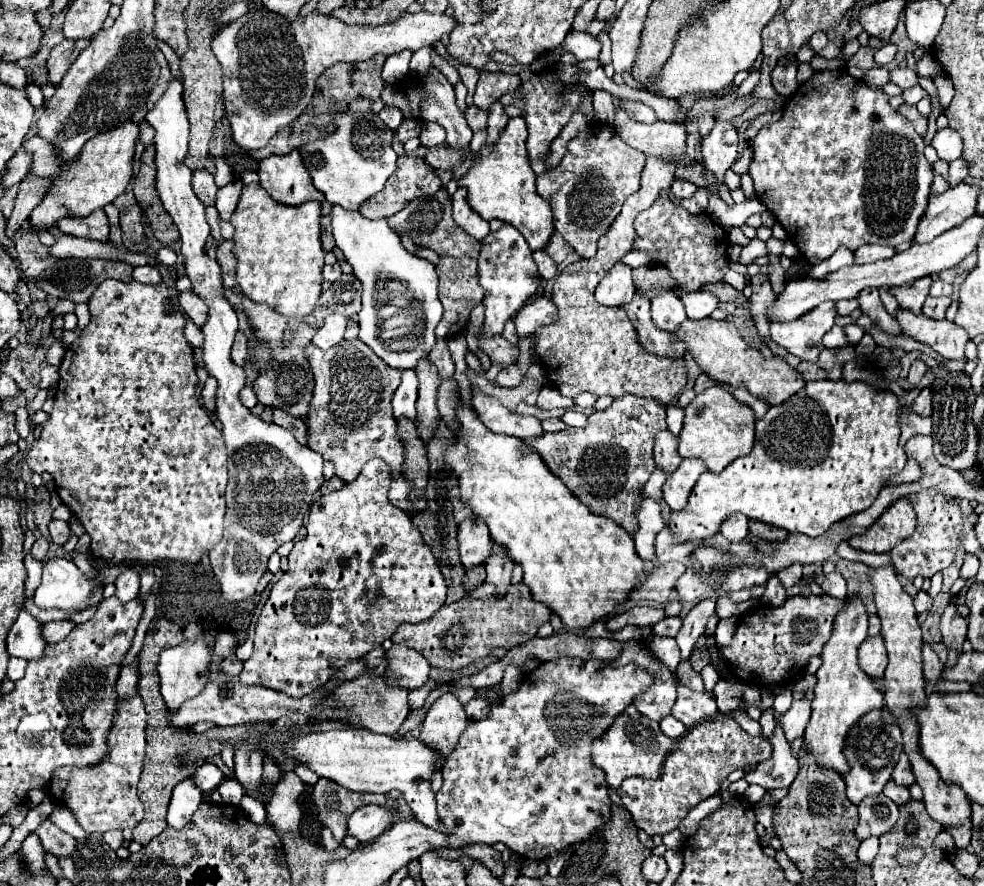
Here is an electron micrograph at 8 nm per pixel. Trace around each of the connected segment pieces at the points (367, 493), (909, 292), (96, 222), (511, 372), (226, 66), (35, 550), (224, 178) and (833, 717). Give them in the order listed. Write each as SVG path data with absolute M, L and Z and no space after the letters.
M369 459L365 463L365 467L361 469L359 477L351 483L345 483L343 489L333 491L329 495L323 495L319 501L315 501L315 505L311 507L309 513L309 521L307 521L307 535L305 539L297 541L289 553L289 571L285 575L281 575L281 579L275 583L275 587L271 589L271 595L259 615L257 621L257 629L255 629L255 649L249 661L245 661L243 671L239 675L239 681L245 685L263 685L263 687L271 687L275 691L283 691L291 697L303 697L313 693L315 689L319 689L321 685L325 685L345 663L361 659L365 653L369 653L371 649L379 647L383 643L383 639L389 639L397 627L401 623L419 623L425 621L429 617L433 617L445 603L445 595L447 595L447 587L445 587L445 579L439 571L437 559L433 557L429 545L425 545L419 529L411 523L411 517L407 513L403 513L401 509L397 509L395 505L391 505L391 501L387 499L387 491L391 485L391 467L383 461L383 459Z
M917 279L913 283L907 283L907 285L901 285L901 287L893 287L889 289L891 295L895 295L895 299L899 301L901 307L913 311L913 313L921 313L921 307L923 307L923 301L927 299L929 295L929 287L931 287L931 281L933 279Z
M103 209L91 213L86 218L65 218L57 224L57 228L64 233L95 241L105 241L109 237L109 223Z
M511 365L509 369L501 369L499 375L497 375L497 385L499 387L507 387L507 389L513 389L521 383L521 371L517 365Z
M257 9L249 11L237 21L219 25L215 29L215 35L211 39L211 49L221 63L223 69L223 99L225 99L225 111L227 119L233 127L233 139L243 151L253 151L261 149L269 143L269 139L287 127L291 121L295 121L303 109L307 109L309 99L313 97L315 91L315 81L317 77L331 65L339 61L365 61L377 53L383 55L393 55L401 53L405 49L417 51L425 45L435 45L439 39L449 35L453 31L455 19L447 13L435 15L427 11L419 13L405 13L401 15L395 23L389 25L379 25L379 27L357 27L357 25L345 25L337 21L335 17L329 15L319 15L319 13L309 13L307 17L297 17L295 21L287 21L281 15L275 15L271 11Z
M45 537L37 539L37 541L33 543L33 547L31 547L31 555L33 555L33 559L43 561L43 559L45 559L45 555L47 555L47 549L49 549L49 541L47 541Z
M223 157L215 159L215 167L217 167L217 173L215 173L215 183L217 183L217 187L225 187L225 185L233 179L231 167L225 163L225 159L223 159Z
M847 599L841 613L837 613L833 621L833 633L823 647L821 667L817 671L817 687L815 699L811 703L811 721L805 731L805 739L809 743L809 753L813 753L819 765L827 769L835 769L837 773L847 773L847 761L843 755L843 739L853 721L859 721L869 709L883 707L883 693L875 687L875 681L867 677L857 665L857 649L867 637L867 611L861 599Z

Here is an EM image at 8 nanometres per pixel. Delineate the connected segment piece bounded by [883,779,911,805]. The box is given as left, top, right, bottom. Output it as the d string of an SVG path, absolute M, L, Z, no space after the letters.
M893 779L885 785L885 789L883 789L883 795L887 795L893 803L897 803L897 805L903 805L905 801L909 801L911 799L911 795L909 795L909 789L907 787L901 787L901 785L897 785Z

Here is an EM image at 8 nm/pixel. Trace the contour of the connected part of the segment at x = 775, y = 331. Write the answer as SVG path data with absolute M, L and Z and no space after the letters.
M835 303L817 305L803 317L789 323L771 323L771 339L783 345L791 355L815 363L823 349L823 335L833 327L837 315Z

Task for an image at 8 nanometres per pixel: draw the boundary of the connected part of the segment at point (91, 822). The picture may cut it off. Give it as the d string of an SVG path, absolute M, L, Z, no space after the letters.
M139 695L131 699L121 699L119 709L113 719L113 729L109 733L109 757L97 767L97 769L73 769L73 767L57 767L51 775L49 781L49 795L53 797L55 805L57 801L63 803L63 807L71 809L79 825L87 833L105 833L111 829L125 829L125 827L135 827L143 819L143 805L137 797L137 783L139 775L143 769L143 759L145 759L145 727L147 727L147 713L143 709L143 701Z

